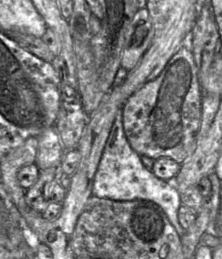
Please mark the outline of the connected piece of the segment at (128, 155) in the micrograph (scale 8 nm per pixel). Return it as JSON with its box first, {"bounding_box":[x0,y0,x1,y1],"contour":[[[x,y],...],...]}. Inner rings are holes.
{"bounding_box":[92,109,186,237],"contour":[[[119,109],[95,173],[92,195],[115,201],[136,199],[152,201],[163,209],[181,237],[186,230],[183,229],[178,219],[178,210],[182,204],[179,191],[173,181],[162,180],[153,174],[151,169],[154,161],[150,157],[140,156],[131,148],[123,129],[123,112]]]}

